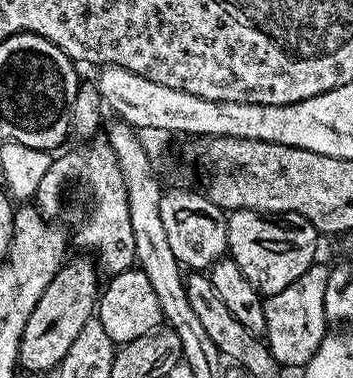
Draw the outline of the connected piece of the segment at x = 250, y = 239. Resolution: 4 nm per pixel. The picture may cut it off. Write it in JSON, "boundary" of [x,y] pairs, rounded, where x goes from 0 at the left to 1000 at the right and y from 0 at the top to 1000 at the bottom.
{"boundary":[[[663,558],[646,571],[649,585],[649,659],[646,672],[688,712],[688,733],[722,754],[742,783],[759,786],[790,775],[790,765],[813,765],[836,733],[858,733],[870,712],[901,683],[898,632],[904,614],[870,574],[847,574],[847,563],[779,563],[759,566],[748,558]]]}

